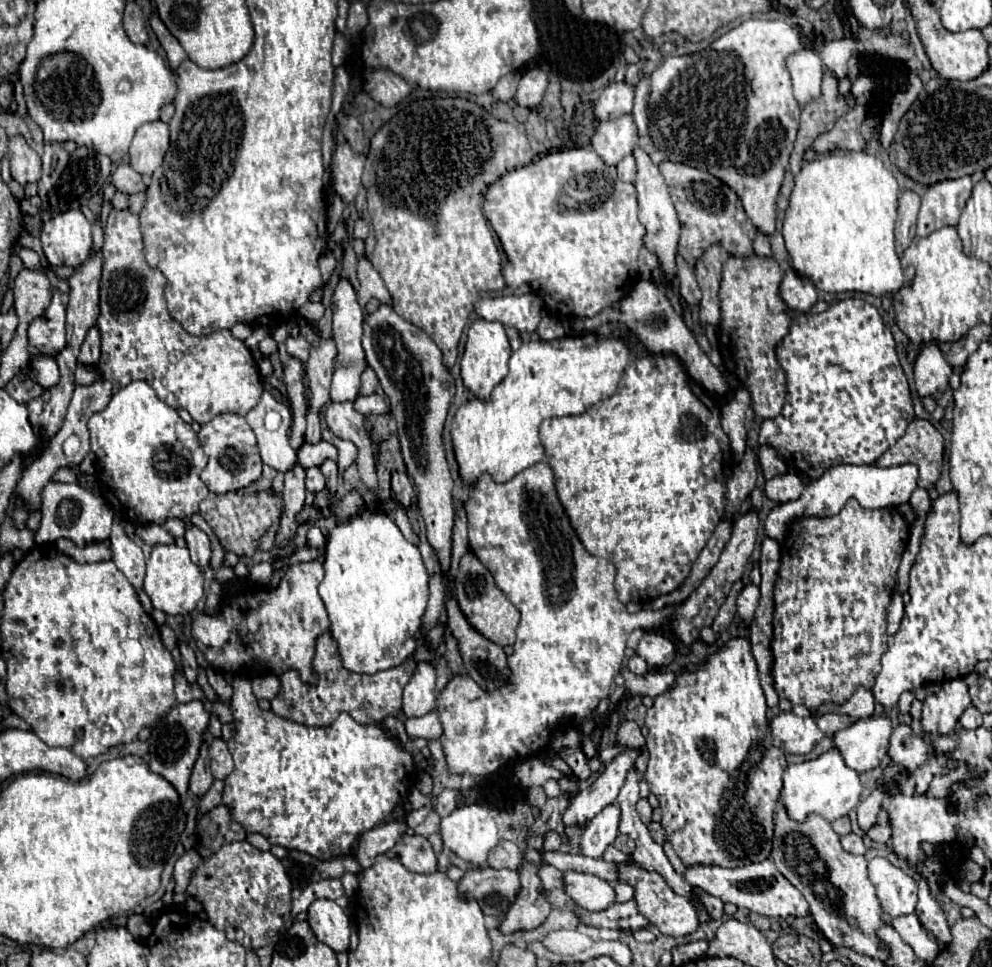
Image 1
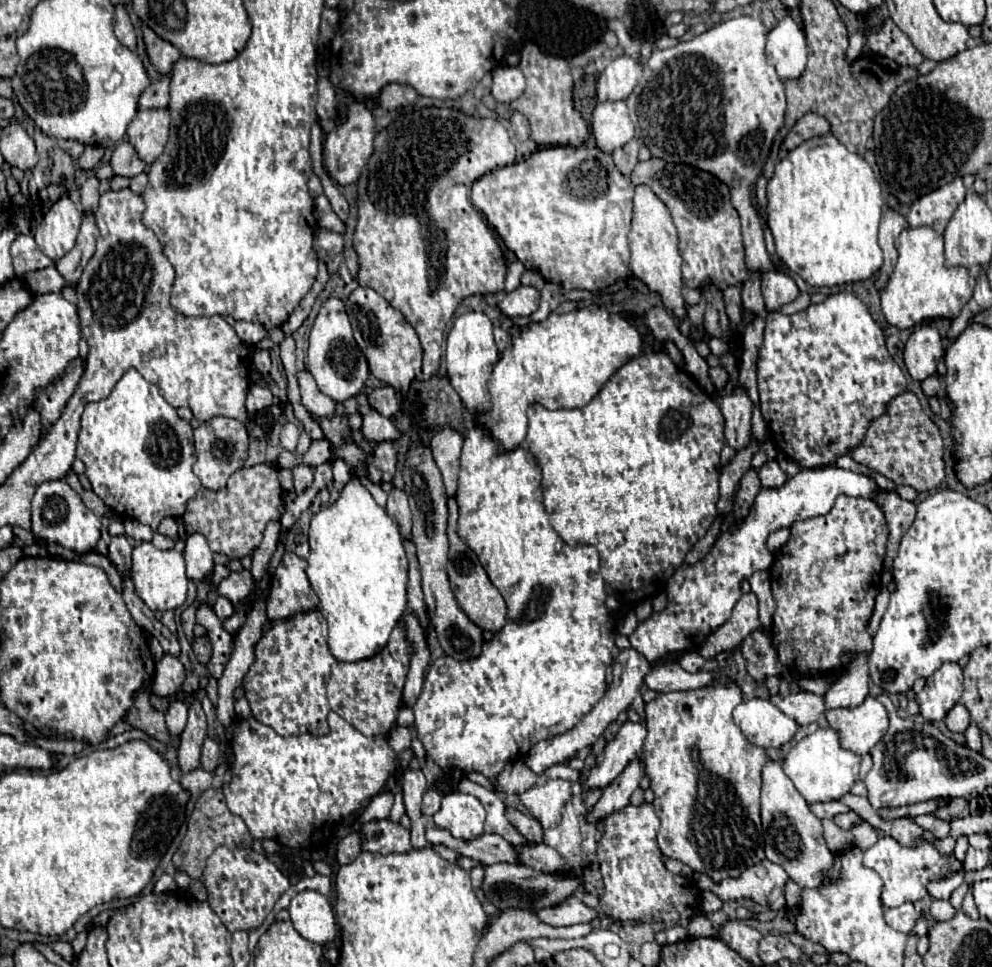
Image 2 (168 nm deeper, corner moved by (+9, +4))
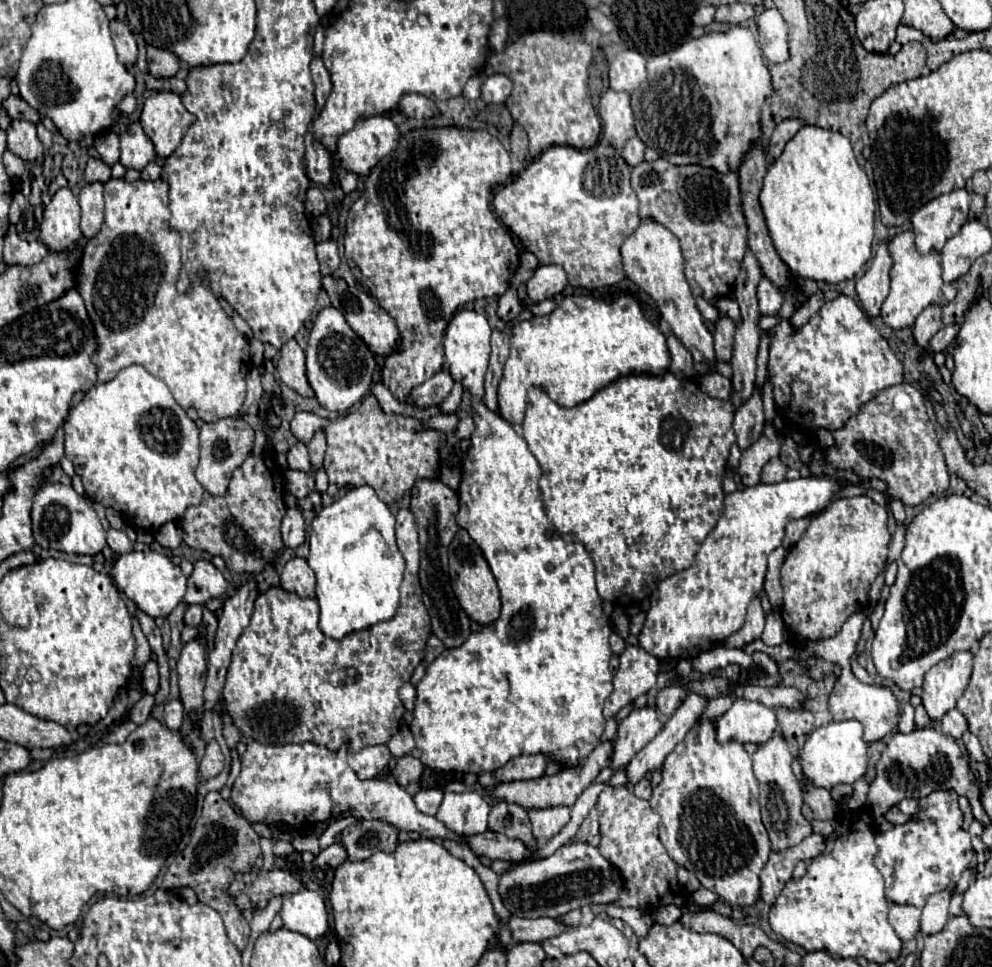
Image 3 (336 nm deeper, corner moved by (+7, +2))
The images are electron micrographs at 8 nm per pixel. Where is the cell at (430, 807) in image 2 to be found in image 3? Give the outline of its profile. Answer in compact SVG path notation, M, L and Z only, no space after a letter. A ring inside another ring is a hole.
M419 790L415 796L413 796L417 808L423 812L423 814L429 814L429 816L435 816L437 810L439 810L439 804L443 800L443 792L441 790Z

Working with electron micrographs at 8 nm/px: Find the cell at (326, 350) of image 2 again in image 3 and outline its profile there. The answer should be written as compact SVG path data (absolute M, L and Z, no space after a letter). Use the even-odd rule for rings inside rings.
M329 306L317 314L309 334L305 356L307 356L307 378L321 406L333 412L345 412L365 398L377 362L375 356L365 346L365 342L349 328L345 316L337 308Z

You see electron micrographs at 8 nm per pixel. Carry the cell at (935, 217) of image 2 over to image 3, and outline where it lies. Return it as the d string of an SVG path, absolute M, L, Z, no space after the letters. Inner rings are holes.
M953 190L927 202L911 216L915 246L921 254L941 250L943 244L959 232L963 222L969 218L969 192Z

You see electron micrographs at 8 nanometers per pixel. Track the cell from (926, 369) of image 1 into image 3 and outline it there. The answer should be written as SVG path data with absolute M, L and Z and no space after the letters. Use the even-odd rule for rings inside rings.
M929 306L919 314L919 318L915 320L915 326L913 326L913 338L915 338L917 346L921 348L921 354L927 354L927 344L939 332L941 326L943 326L943 322L941 322L939 306Z

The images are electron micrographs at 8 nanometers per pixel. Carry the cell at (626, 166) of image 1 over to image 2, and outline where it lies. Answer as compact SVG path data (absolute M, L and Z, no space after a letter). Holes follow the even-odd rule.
M633 138L631 142L627 142L625 146L621 146L613 152L615 166L621 170L621 174L625 174L625 176L631 174L631 170L637 164L637 152L639 152L639 140L637 138Z

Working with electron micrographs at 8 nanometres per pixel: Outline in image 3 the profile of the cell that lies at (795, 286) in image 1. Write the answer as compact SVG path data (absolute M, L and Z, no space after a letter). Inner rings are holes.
M763 278L757 288L757 298L759 298L759 312L761 314L777 314L783 300L785 300L785 292L781 288L777 288L771 280Z

